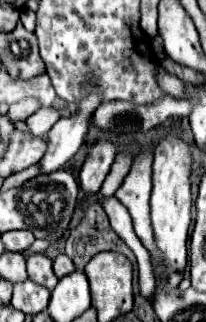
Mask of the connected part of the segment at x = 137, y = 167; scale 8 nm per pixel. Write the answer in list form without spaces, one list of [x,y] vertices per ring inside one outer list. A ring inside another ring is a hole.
[[[144,151],[134,159],[130,173],[126,175],[124,183],[114,193],[114,197],[130,211],[136,235],[140,237],[142,245],[150,251],[152,259],[158,259],[160,253],[154,247],[152,225],[150,225],[150,207],[148,207],[148,199],[150,199],[150,191],[152,191],[150,177],[152,177],[152,153]]]

